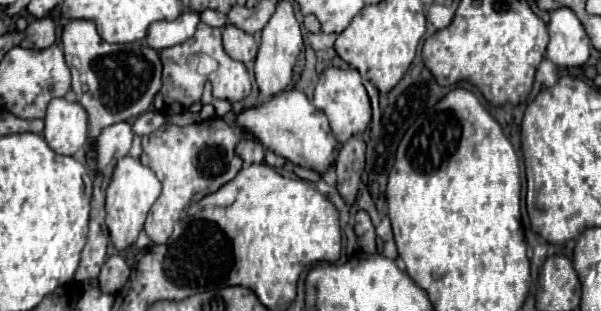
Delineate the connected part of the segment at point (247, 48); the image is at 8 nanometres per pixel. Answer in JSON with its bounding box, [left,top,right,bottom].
[222,25,258,63]

